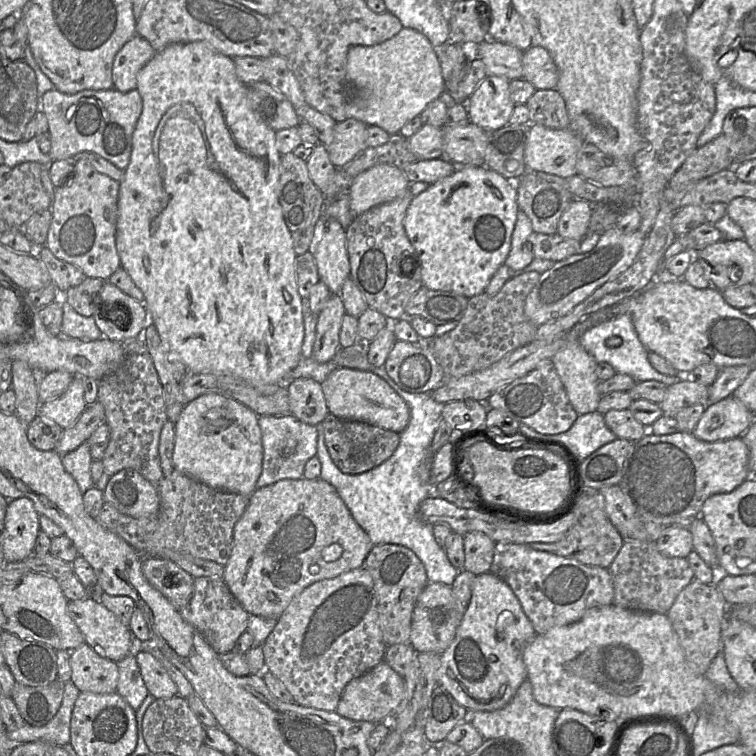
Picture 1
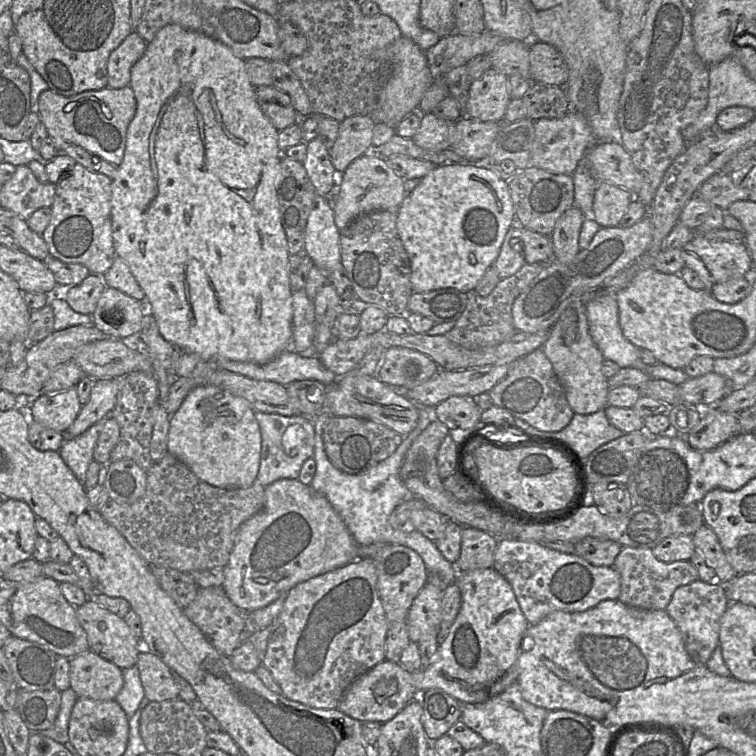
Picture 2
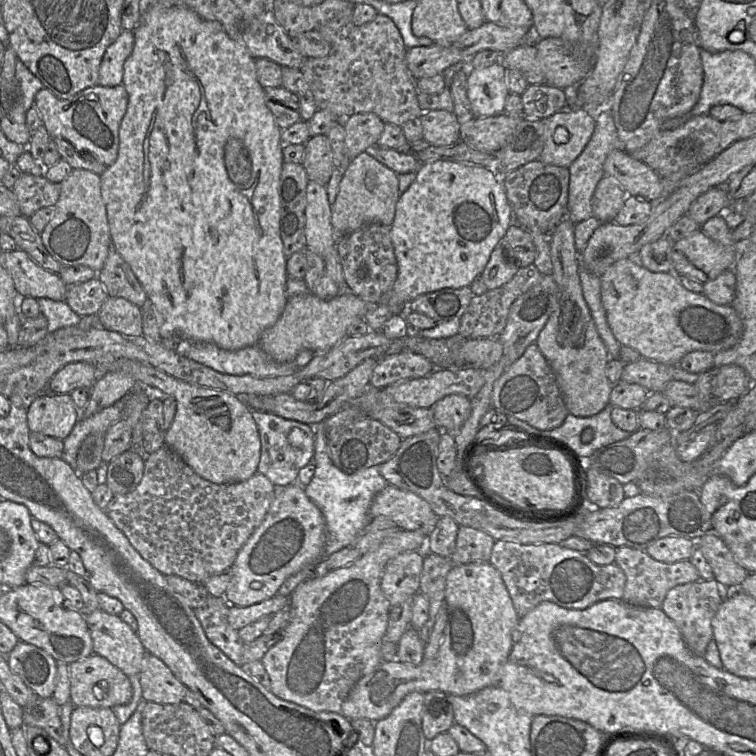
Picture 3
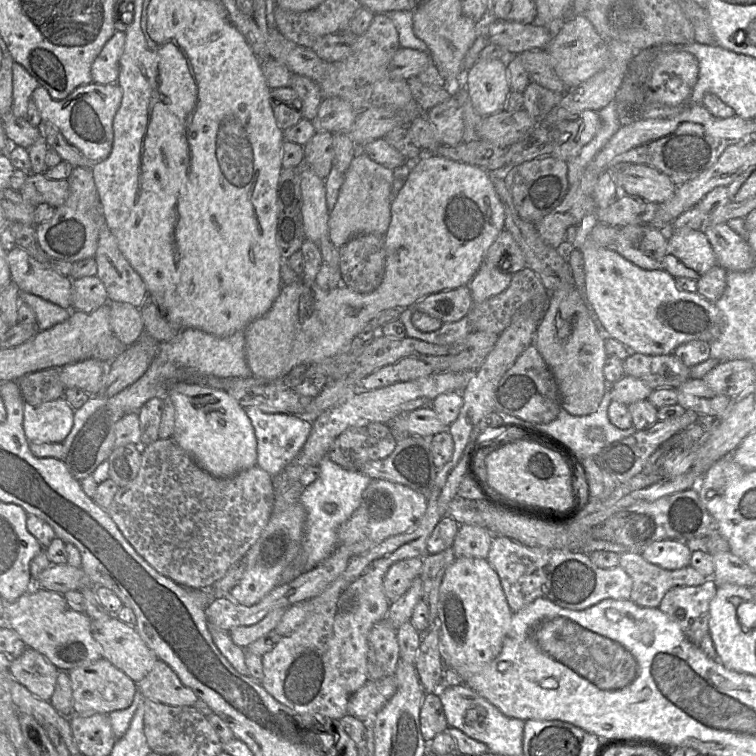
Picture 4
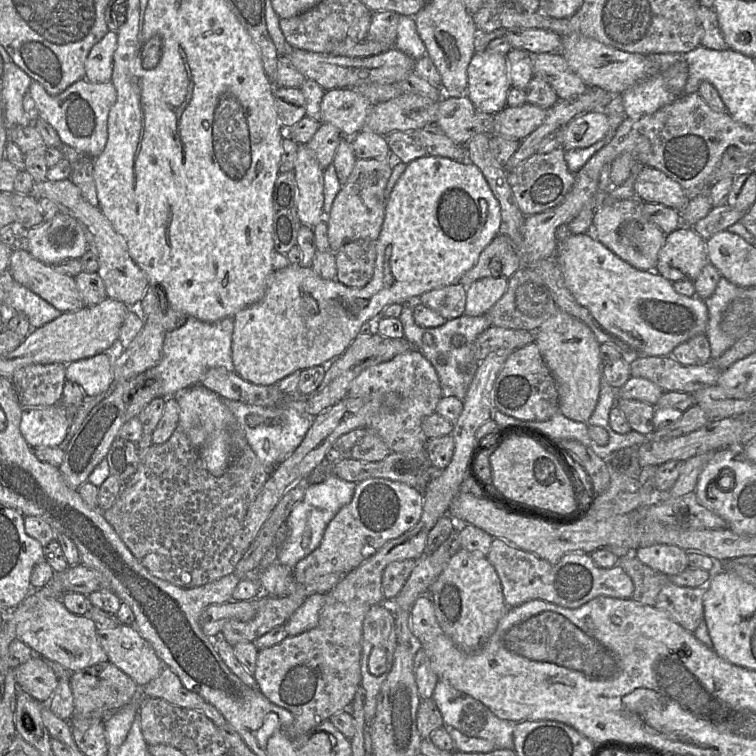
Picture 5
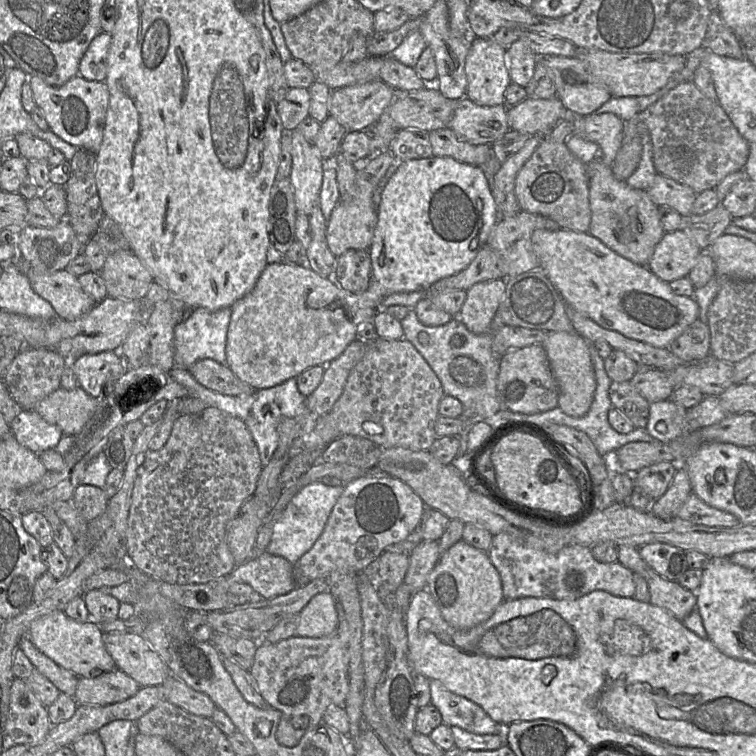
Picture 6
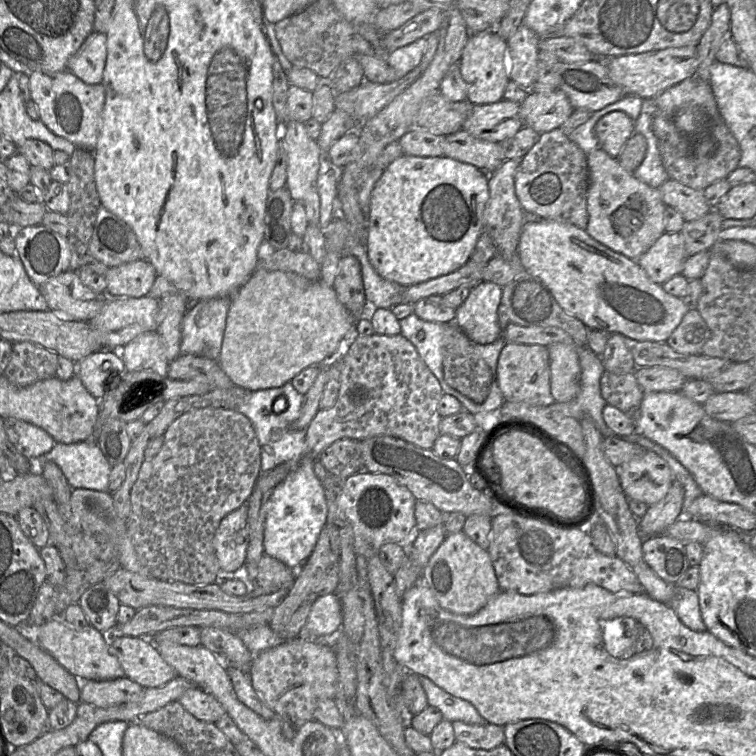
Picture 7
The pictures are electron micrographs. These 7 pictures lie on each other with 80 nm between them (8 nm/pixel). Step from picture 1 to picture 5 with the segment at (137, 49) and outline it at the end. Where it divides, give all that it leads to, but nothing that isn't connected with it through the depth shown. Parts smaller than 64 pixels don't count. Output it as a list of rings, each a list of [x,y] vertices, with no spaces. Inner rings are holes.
[[[117,32],[108,33],[96,43],[85,61],[85,79],[92,83],[111,82],[113,56],[117,48]]]

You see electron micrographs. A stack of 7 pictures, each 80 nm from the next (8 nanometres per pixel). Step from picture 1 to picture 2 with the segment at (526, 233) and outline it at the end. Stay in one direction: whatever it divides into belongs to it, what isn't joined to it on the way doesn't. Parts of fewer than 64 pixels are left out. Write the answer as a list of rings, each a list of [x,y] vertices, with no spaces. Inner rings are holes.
[[[514,224],[505,235],[499,254],[491,266],[493,266],[500,280],[514,275],[525,263],[523,256],[523,243],[519,238],[513,237]]]

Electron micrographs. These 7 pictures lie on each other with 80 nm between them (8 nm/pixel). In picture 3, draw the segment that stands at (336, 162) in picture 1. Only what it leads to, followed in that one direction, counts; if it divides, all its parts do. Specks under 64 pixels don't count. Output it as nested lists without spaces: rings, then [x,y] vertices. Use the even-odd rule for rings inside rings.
[[[357,113],[343,121],[345,147],[349,159],[364,151],[371,151],[384,129],[385,123],[374,113]]]

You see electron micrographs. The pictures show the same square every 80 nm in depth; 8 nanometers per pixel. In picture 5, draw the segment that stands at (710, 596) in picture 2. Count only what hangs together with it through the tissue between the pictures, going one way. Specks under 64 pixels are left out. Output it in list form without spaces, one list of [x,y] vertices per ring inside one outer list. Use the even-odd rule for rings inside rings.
[[[669,582],[660,590],[654,607],[667,612],[681,627],[693,633],[704,620],[706,591],[707,585],[691,588]]]

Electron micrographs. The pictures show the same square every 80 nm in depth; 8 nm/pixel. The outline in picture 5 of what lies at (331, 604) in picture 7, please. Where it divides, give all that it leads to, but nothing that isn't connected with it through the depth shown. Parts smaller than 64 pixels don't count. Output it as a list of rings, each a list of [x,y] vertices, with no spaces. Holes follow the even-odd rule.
[[[312,594],[283,624],[288,636],[295,636],[311,630],[318,625],[321,610],[325,603],[325,594]]]

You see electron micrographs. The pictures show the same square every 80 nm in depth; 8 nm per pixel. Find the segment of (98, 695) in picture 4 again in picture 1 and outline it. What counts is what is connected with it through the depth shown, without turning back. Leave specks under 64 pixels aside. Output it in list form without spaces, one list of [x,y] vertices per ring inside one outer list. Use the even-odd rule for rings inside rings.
[[[86,642],[72,651],[70,666],[71,681],[80,692],[116,692],[119,679],[117,663],[100,656]]]

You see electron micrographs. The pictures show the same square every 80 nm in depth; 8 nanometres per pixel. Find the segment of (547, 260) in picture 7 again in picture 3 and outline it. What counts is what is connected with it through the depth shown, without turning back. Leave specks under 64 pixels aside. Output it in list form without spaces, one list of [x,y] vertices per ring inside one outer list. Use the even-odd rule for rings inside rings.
[[[621,259],[600,274],[601,301],[607,323],[616,340],[642,356],[658,363],[678,365],[689,352],[702,350],[712,353],[733,347],[743,333],[743,324],[731,305],[718,305],[702,293],[687,290],[673,272],[651,272],[635,259]]]

